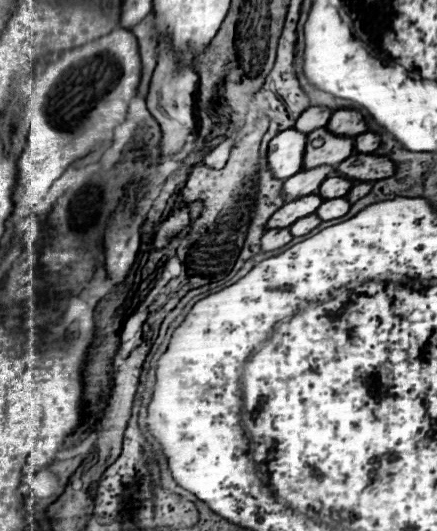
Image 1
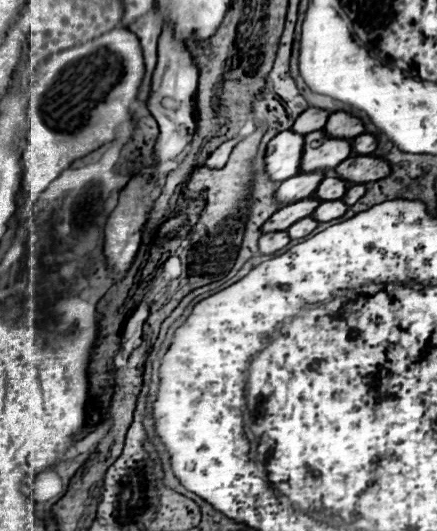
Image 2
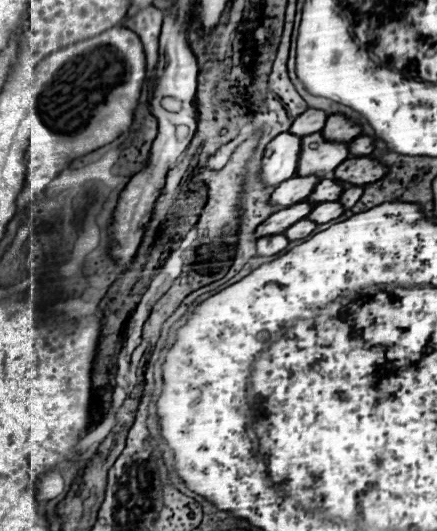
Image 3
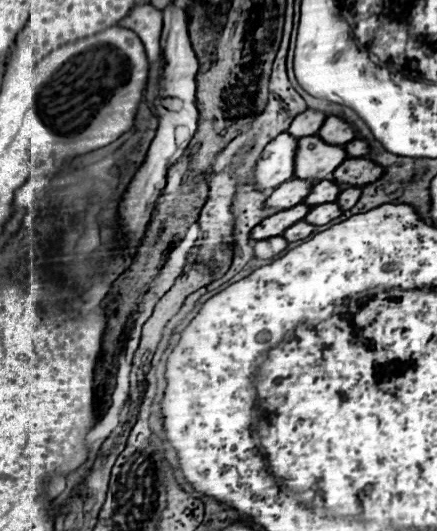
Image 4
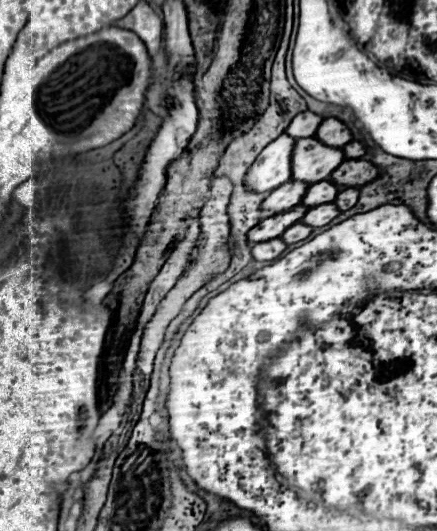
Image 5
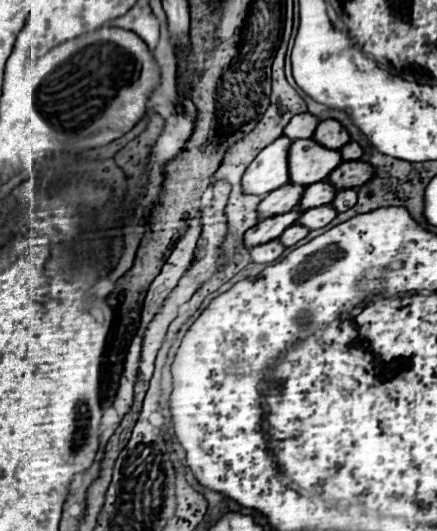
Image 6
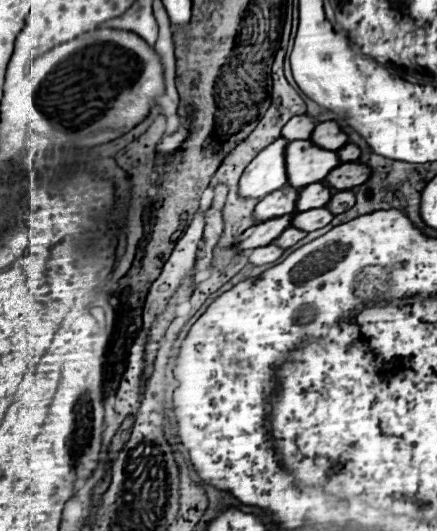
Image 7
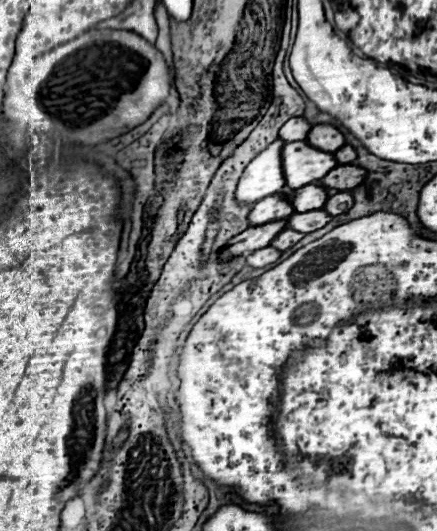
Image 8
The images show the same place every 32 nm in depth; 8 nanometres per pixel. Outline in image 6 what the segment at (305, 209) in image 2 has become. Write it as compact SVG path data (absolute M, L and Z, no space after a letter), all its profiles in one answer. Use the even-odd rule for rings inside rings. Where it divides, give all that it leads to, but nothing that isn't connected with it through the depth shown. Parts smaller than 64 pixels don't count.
M296 208L284 216L274 216L272 220L258 222L244 234L244 248L254 248L260 244L268 244L270 240L276 240L276 236L280 236L286 228L290 228L300 214L302 212Z

